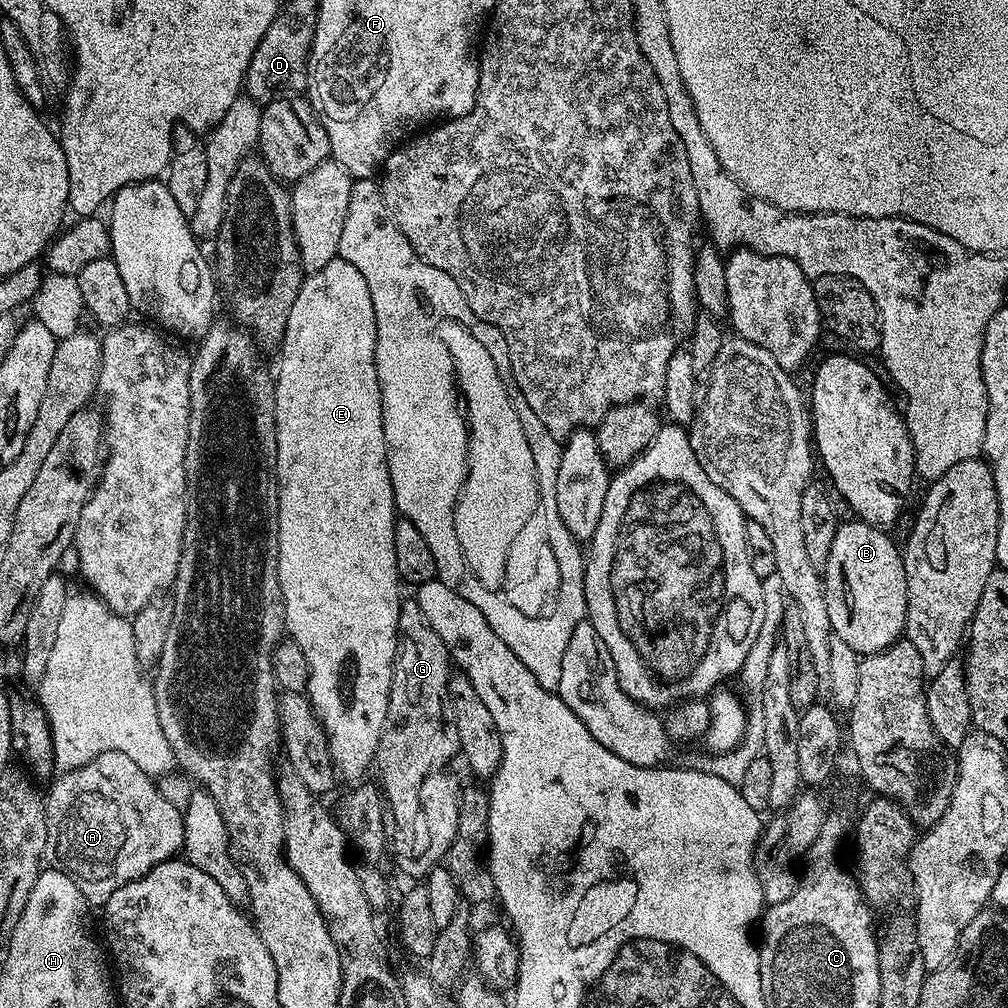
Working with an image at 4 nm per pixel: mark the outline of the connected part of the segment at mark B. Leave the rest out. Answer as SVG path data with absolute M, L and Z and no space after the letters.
M848 518L841 523L834 534L834 542L830 546L830 554L826 558L826 566L822 569L824 581L824 597L826 598L826 614L830 614L832 634L842 638L850 650L861 657L886 650L904 636L906 622L906 566L904 554L899 543L895 544L887 536L883 527L867 524L865 520Z

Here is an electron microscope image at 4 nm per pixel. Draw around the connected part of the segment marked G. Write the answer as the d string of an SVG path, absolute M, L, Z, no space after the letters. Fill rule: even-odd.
M404 598L400 602L400 613L398 614L398 630L400 635L396 638L396 662L392 669L392 693L388 699L388 713L386 714L386 722L382 730L382 738L378 742L378 750L376 751L376 759L374 761L375 771L380 771L384 775L384 784L382 783L382 795L386 801L387 811L390 813L390 828L394 832L394 836L390 838L390 852L396 855L396 864L408 876L416 876L412 878L424 878L433 868L437 867L447 857L450 846L454 842L454 838L458 832L458 802L460 801L461 789L456 788L456 780L452 777L452 772L448 767L452 764L452 759L457 759L460 751L460 743L458 742L458 734L456 728L452 725L450 715L450 701L448 698L448 677L450 675L450 657L446 646L442 642L442 638L438 638L438 634L434 634L434 630L430 630L430 626L424 620L424 615L420 613L418 602L414 598Z

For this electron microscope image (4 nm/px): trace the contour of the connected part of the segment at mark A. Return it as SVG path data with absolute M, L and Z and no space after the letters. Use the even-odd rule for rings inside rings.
M103 752L82 767L76 768L72 772L61 773L56 779L58 780L51 786L50 792L47 792L45 797L46 846L44 847L43 855L49 867L66 873L78 886L79 892L83 894L85 901L89 905L104 905L110 898L110 894L114 894L114 890L122 890L122 886L126 886L126 882L134 882L138 878L142 878L155 864L161 864L173 859L183 849L184 817L181 809L176 808L171 802L167 801L157 788L157 781L153 777L147 776L133 760L126 758L126 754L121 752Z

